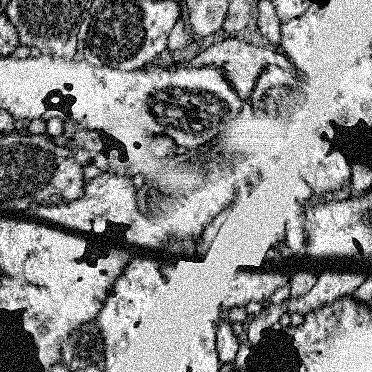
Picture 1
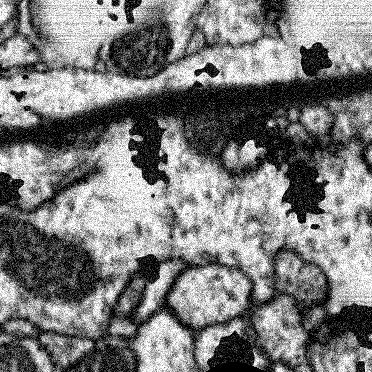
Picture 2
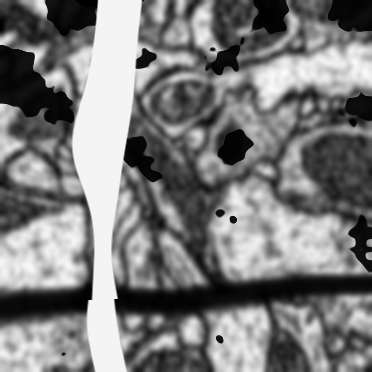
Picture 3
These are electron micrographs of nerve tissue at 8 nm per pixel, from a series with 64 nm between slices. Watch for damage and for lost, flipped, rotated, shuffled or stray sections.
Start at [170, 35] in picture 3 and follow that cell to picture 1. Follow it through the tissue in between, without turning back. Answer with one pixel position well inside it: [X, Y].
[177, 37]

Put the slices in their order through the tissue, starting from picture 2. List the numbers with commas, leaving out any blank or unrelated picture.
2, 1, 3

